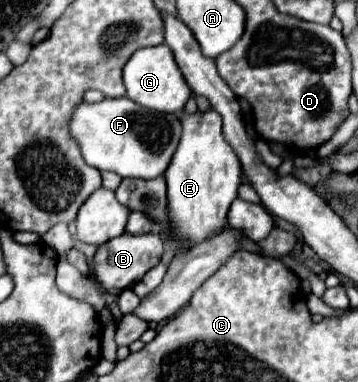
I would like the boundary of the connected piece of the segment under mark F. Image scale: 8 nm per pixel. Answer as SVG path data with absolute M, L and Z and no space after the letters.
M128 97L102 99L98 103L82 101L76 105L68 127L70 137L78 143L88 165L100 171L114 171L122 177L138 179L154 179L166 171L182 133L180 119L176 115L150 111Z

